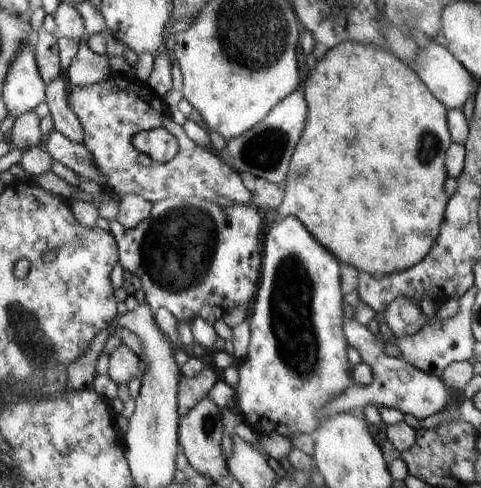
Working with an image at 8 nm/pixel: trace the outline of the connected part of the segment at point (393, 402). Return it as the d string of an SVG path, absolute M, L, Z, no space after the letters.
M346 318L343 323L345 340L349 346L353 346L361 355L361 358L371 367L373 382L367 386L357 385L348 388L338 394L327 407L324 407L318 415L325 418L327 414L356 412L361 415L364 405L375 404L389 408L396 408L403 414L411 414L420 420L442 412L450 403L452 394L446 384L433 373L428 373L414 367L405 359L390 356L385 353L385 345L377 338L376 333L369 330L369 327L361 324L358 320Z

